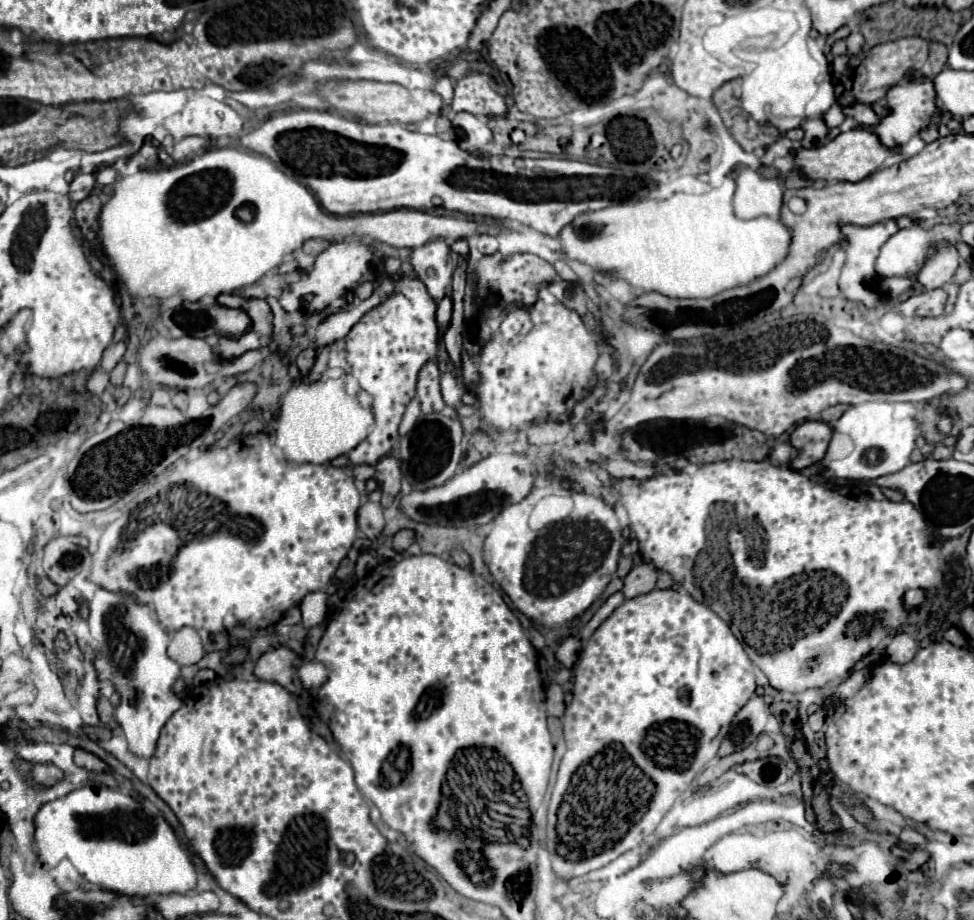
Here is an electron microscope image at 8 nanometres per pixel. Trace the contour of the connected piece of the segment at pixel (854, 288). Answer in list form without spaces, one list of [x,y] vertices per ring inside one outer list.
[[[900,216],[900,218],[890,218],[872,226],[856,226],[856,224],[840,224],[840,232],[844,234],[848,246],[846,246],[846,262],[840,272],[840,290],[842,294],[858,304],[864,304],[868,310],[880,308],[886,300],[894,296],[902,296],[904,292],[914,288],[914,278],[912,276],[900,276],[900,278],[880,278],[876,274],[876,258],[880,252],[880,246],[896,234],[896,230],[902,230],[904,226],[914,226],[914,218],[910,216]]]

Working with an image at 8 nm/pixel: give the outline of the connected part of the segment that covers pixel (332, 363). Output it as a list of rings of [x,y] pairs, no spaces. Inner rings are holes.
[[[402,276],[394,282],[394,292],[368,310],[344,336],[330,346],[324,346],[316,354],[316,362],[308,372],[308,380],[316,382],[328,368],[340,368],[360,382],[360,388],[374,400],[376,424],[372,432],[348,454],[352,464],[376,466],[392,446],[398,442],[398,426],[408,402],[416,396],[416,378],[424,362],[436,360],[440,352],[438,324],[436,324],[436,300],[428,294],[420,278]]]

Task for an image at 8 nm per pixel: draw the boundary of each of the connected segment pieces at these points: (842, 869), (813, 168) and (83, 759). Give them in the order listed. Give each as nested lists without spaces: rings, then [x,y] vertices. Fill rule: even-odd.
[[[828,862],[826,870],[822,874],[822,878],[832,878],[832,876],[846,876],[848,872],[852,872],[854,868],[850,864],[842,864],[842,862]]]
[[[848,130],[842,132],[840,136],[836,136],[834,140],[830,140],[826,146],[820,148],[792,148],[790,156],[792,162],[796,164],[796,170],[802,178],[806,180],[848,180],[848,182],[860,182],[864,180],[870,172],[874,172],[886,158],[888,154],[894,150],[888,150],[880,144],[880,140],[876,138],[876,134],[868,132],[868,130]]]
[[[76,748],[74,750],[74,764],[80,768],[86,768],[88,772],[100,772],[100,770],[108,770],[108,766],[92,752],[84,750],[84,748]]]

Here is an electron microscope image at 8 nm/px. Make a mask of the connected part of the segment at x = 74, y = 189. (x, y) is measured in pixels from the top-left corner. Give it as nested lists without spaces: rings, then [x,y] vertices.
[[[78,174],[70,182],[70,198],[74,202],[82,202],[86,196],[90,196],[96,190],[96,180],[94,174]]]

